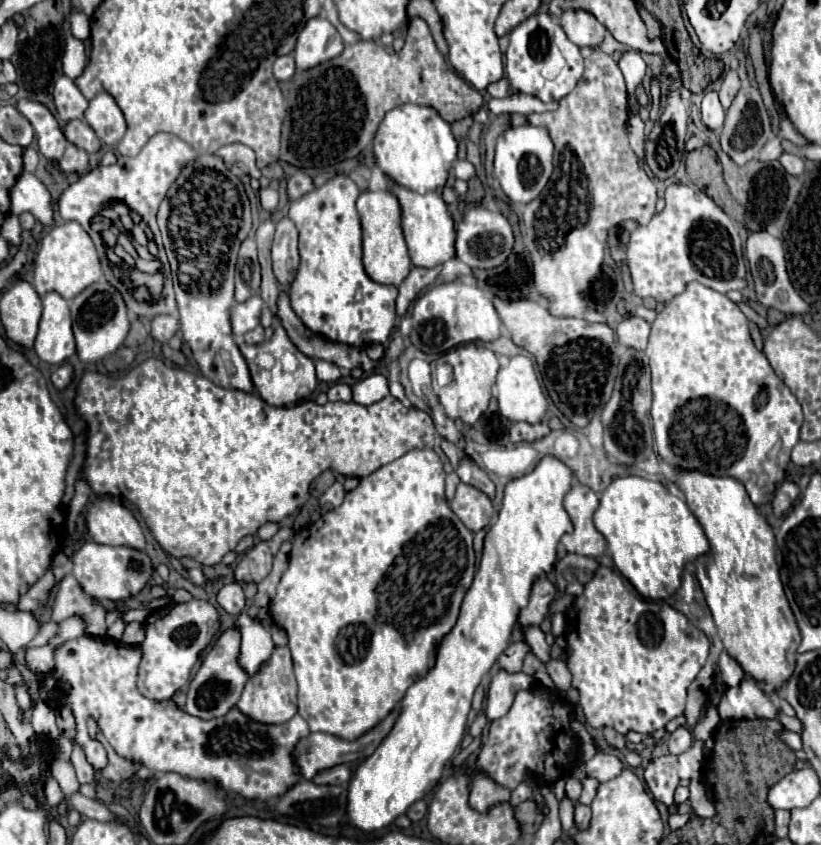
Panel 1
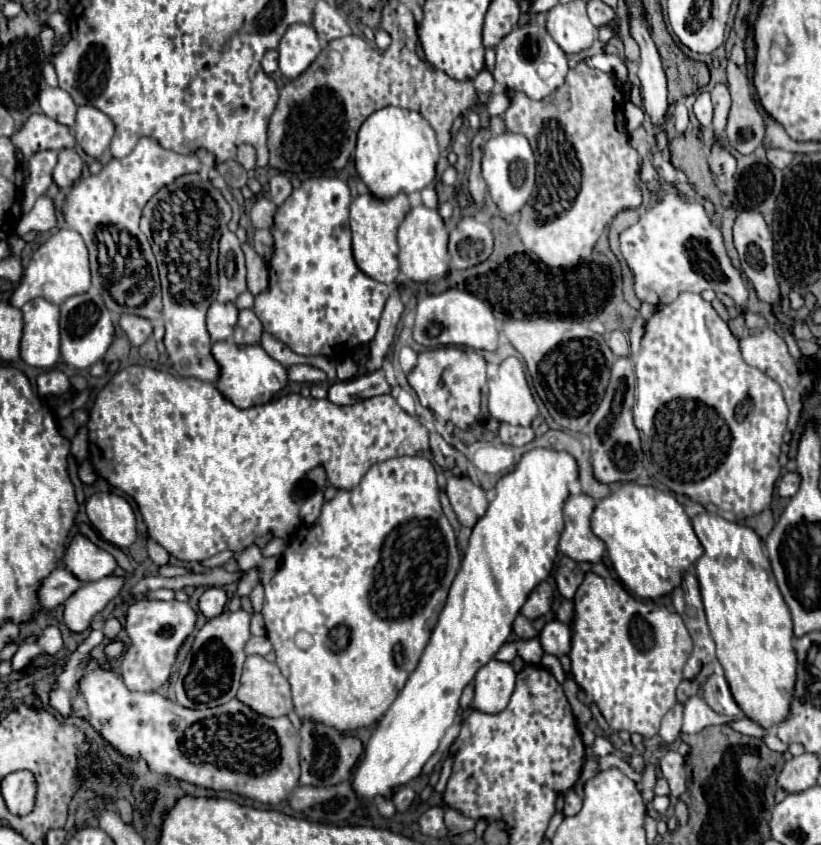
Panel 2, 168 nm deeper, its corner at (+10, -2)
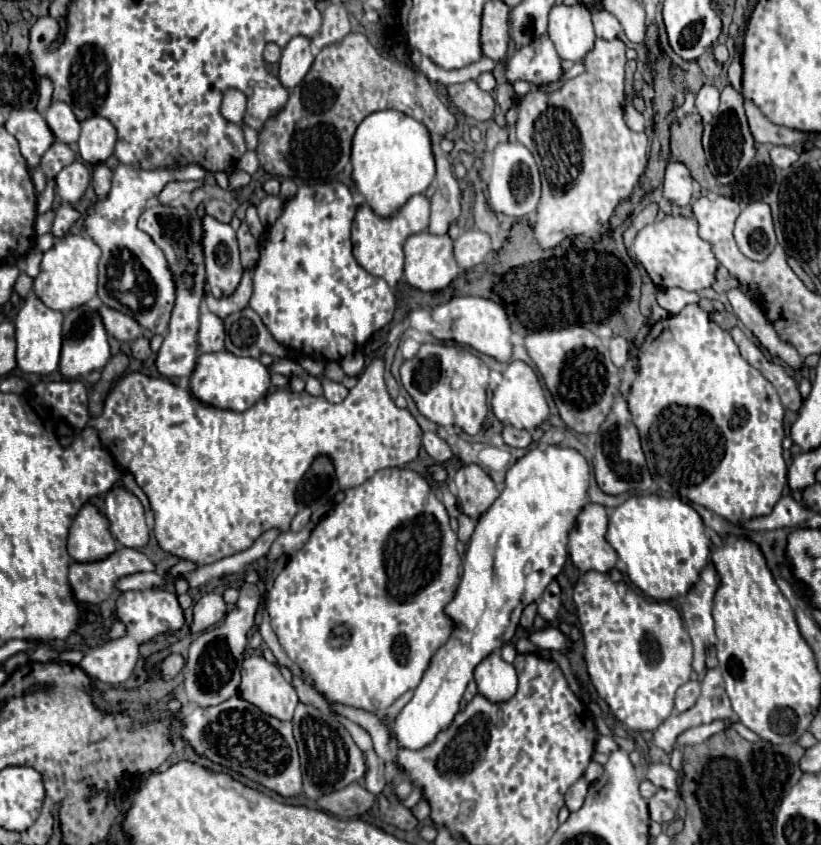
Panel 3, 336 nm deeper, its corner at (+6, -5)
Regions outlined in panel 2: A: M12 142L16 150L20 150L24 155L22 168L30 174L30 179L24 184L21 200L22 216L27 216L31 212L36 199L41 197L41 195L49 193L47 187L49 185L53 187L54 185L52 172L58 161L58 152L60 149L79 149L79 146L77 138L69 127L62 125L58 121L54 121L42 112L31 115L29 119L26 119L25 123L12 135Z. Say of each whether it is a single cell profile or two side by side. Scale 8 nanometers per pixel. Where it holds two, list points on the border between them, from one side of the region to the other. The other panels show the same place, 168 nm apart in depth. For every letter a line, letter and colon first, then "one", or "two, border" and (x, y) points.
A: two, border (58, 151), (56, 149), (36, 150), (27, 160), (27, 170)

